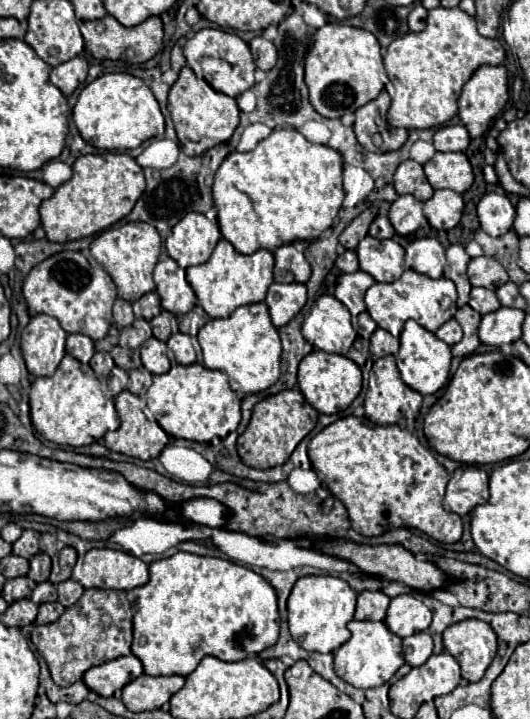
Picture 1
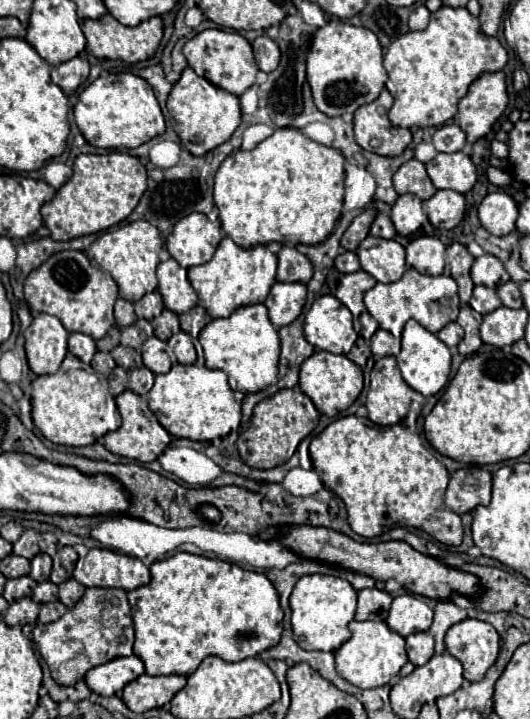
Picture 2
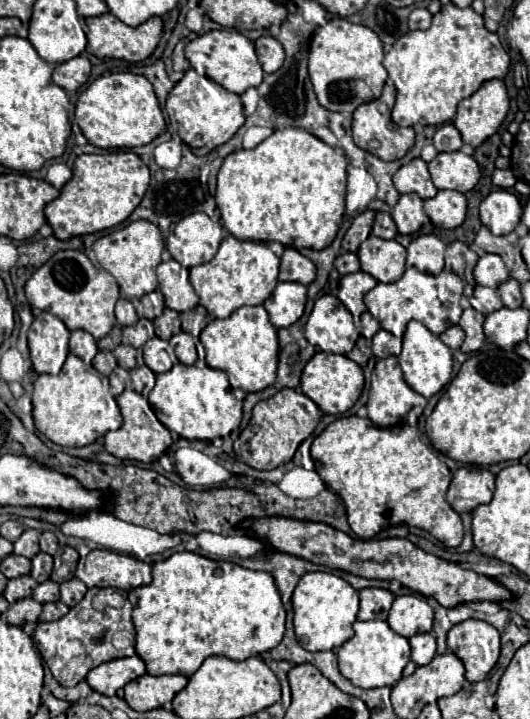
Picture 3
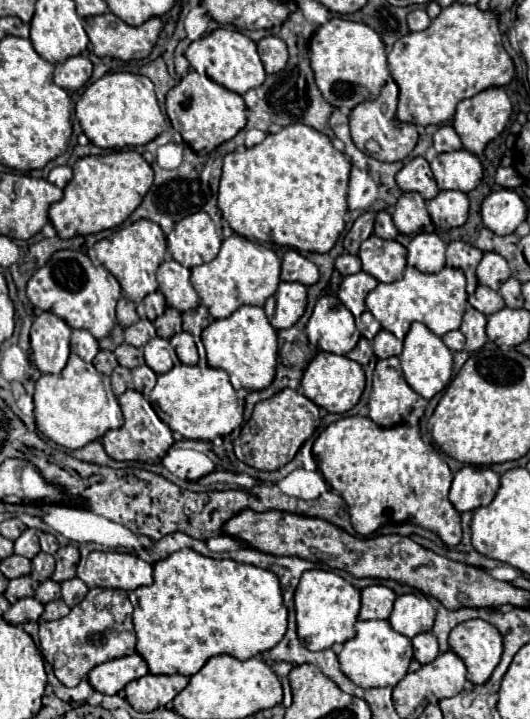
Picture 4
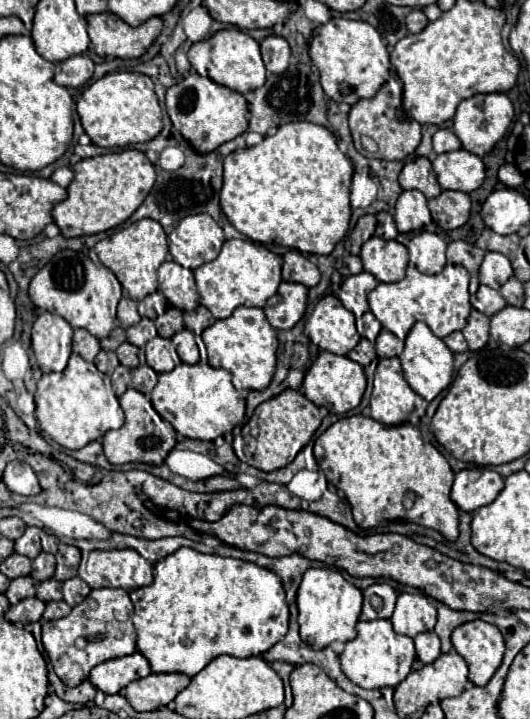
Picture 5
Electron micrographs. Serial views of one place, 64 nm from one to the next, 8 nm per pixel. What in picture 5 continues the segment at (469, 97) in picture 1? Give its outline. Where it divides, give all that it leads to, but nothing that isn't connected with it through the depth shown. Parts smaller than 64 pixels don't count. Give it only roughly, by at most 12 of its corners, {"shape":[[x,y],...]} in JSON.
{"shape":[[506,94],[458,104],[452,128],[482,158],[514,118]]}

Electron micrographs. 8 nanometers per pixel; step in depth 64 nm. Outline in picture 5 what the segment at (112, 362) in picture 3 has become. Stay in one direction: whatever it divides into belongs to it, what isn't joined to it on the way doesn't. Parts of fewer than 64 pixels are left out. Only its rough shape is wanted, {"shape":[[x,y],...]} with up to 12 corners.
{"shape":[[100,350],[94,364],[110,376],[120,362],[114,352]]}

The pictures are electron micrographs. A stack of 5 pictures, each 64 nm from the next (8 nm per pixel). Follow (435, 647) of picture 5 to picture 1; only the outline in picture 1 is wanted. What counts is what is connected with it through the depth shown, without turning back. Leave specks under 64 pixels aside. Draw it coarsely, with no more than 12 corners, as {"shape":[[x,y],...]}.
{"shape":[[418,632],[402,640],[410,666],[432,656],[432,636]]}

